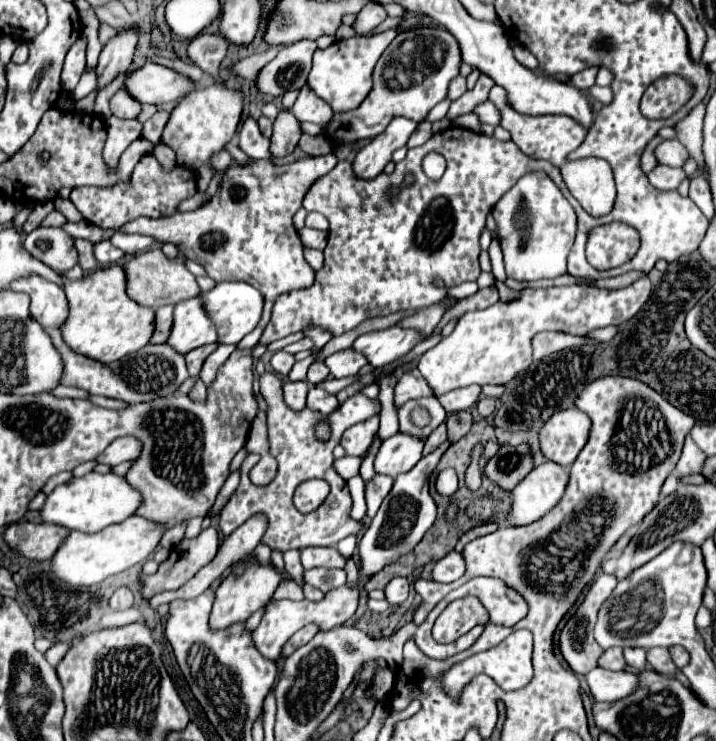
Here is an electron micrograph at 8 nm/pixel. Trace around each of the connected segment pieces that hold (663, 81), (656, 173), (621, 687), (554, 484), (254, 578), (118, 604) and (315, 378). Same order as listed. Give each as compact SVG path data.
M667 75L653 82L641 100L641 112L645 118L669 118L689 98L693 88L678 75Z
M657 164L647 176L649 176L649 182L657 190L671 190L681 184L681 180L685 178L685 172L683 172L683 168L671 168L665 164Z
M595 668L587 674L587 684L597 702L617 702L633 694L639 686L639 676L633 672L611 672Z
M543 462L533 468L511 492L513 502L507 514L507 524L525 526L545 516L561 500L567 480L567 468L555 462Z
M251 564L243 576L229 574L215 592L213 610L211 610L211 616L209 616L209 628L211 630L223 630L223 628L229 628L233 624L245 622L253 612L261 610L273 598L273 592L275 592L275 588L279 586L281 580L283 578L277 574L275 568L259 566L259 564Z
M119 588L111 600L109 600L109 606L113 610L125 610L125 608L131 608L133 606L133 594L129 588Z
M313 362L313 364L309 366L309 372L307 372L307 382L309 382L311 386L321 384L321 382L327 380L327 374L329 374L329 370L327 370L327 366L325 366L323 362Z

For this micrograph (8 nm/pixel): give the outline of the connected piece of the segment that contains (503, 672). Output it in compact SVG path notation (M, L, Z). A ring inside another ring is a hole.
M517 630L511 636L507 636L501 644L497 644L495 648L487 650L487 652L479 652L459 664L455 664L449 672L443 674L441 682L445 686L445 690L453 696L461 694L461 688L475 676L475 674L487 674L491 676L503 690L519 690L523 686L529 684L529 680L533 678L533 664L531 664L531 650L533 650L533 636L529 630Z

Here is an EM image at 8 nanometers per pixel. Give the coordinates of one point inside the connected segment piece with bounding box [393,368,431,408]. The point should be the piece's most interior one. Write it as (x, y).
(411, 385)

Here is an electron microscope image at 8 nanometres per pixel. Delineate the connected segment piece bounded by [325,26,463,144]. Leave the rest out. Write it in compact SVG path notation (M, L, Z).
M413 28L401 32L389 48L383 52L381 60L373 72L373 90L363 100L363 104L353 110L353 118L347 128L335 128L335 120L327 124L327 134L333 140L353 144L363 138L375 138L381 134L395 116L405 116L413 122L423 122L429 110L447 98L449 80L459 74L463 58L457 40L445 28Z

